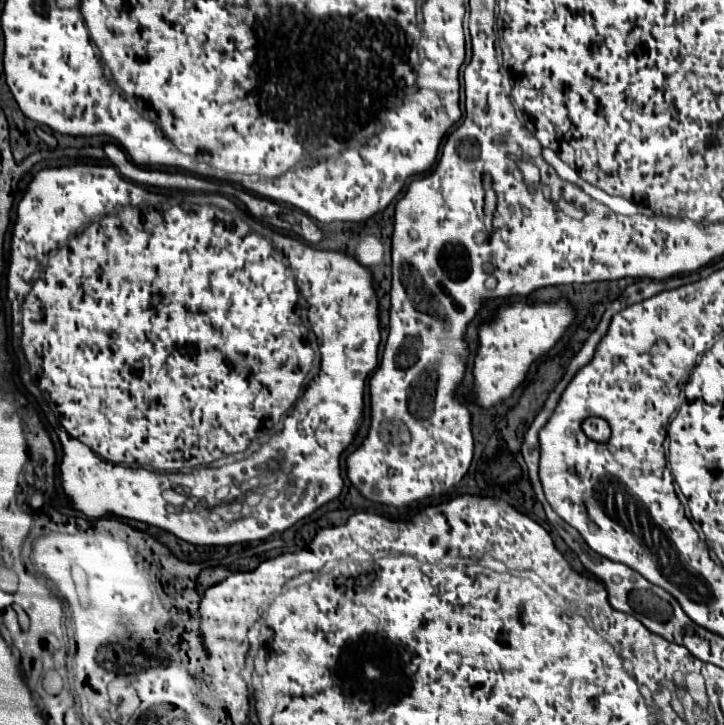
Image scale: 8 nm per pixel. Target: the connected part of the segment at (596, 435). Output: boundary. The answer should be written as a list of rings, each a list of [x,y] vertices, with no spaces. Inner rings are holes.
[[[588,417],[582,421],[582,431],[594,441],[608,441],[610,439],[610,425],[600,417]]]

